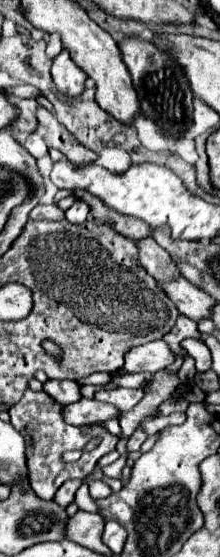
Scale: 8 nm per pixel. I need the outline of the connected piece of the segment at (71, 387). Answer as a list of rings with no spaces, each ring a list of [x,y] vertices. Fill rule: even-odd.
[[[49,379],[47,383],[43,383],[43,391],[49,393],[49,397],[53,397],[57,403],[65,403],[65,405],[81,399],[79,385],[67,379]]]

